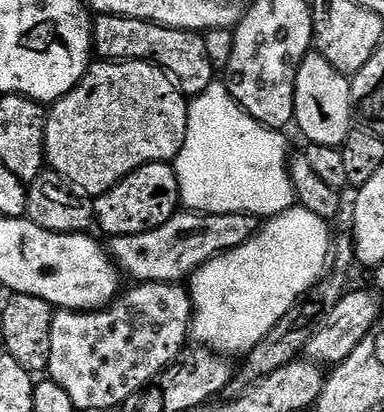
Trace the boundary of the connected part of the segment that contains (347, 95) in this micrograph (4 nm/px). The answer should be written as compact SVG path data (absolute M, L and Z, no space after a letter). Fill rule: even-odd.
M316 53L316 69L312 71L312 79L296 79L296 85L312 85L312 89L294 89L295 126L300 126L300 131L309 139L309 144L343 148L348 135L354 130L351 78L334 69L326 57Z

